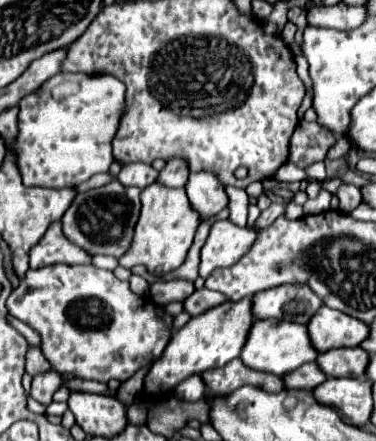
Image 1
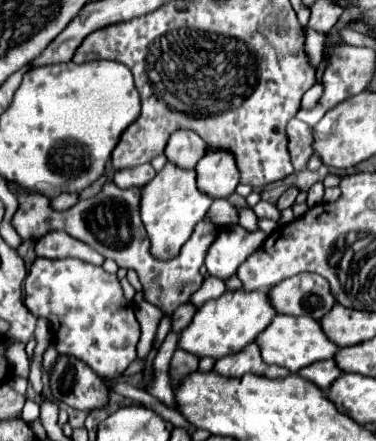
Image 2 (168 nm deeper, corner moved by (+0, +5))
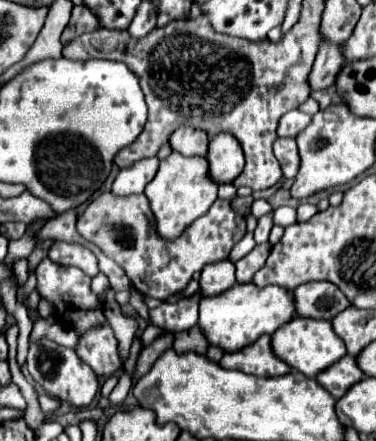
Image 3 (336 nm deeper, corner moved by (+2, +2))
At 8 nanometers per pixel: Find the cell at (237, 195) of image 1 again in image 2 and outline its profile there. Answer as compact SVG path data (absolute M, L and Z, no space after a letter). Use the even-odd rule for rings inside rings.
M236 207L238 209L238 223L248 229L248 231L256 231L258 225L256 225L256 215L250 207Z

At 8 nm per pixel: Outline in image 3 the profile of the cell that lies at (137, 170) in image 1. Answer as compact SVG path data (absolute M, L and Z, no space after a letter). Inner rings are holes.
M156 156L142 158L134 162L128 168L122 168L112 184L112 192L116 196L130 196L130 194L142 194L148 182L156 176L160 160Z

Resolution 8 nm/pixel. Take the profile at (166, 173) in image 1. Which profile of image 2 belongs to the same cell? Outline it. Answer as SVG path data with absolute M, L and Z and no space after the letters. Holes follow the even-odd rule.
M176 131L166 143L164 155L180 169L194 169L202 155L206 155L206 143L192 131Z

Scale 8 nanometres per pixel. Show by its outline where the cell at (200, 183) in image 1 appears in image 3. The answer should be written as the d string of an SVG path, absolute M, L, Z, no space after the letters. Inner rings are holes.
M220 132L210 138L208 162L212 178L222 182L232 182L244 168L244 156L240 142L230 132Z

